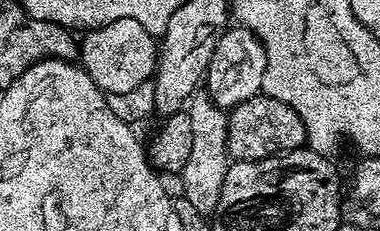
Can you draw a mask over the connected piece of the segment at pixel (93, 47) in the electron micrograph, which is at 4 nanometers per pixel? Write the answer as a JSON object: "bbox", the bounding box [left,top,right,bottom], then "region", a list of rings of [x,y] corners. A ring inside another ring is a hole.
{"bbox":[78,20,157,95],"region":[[[114,20],[83,35],[78,46],[78,62],[105,95],[130,92],[138,84],[149,81],[156,73],[157,39],[138,20]]]}

